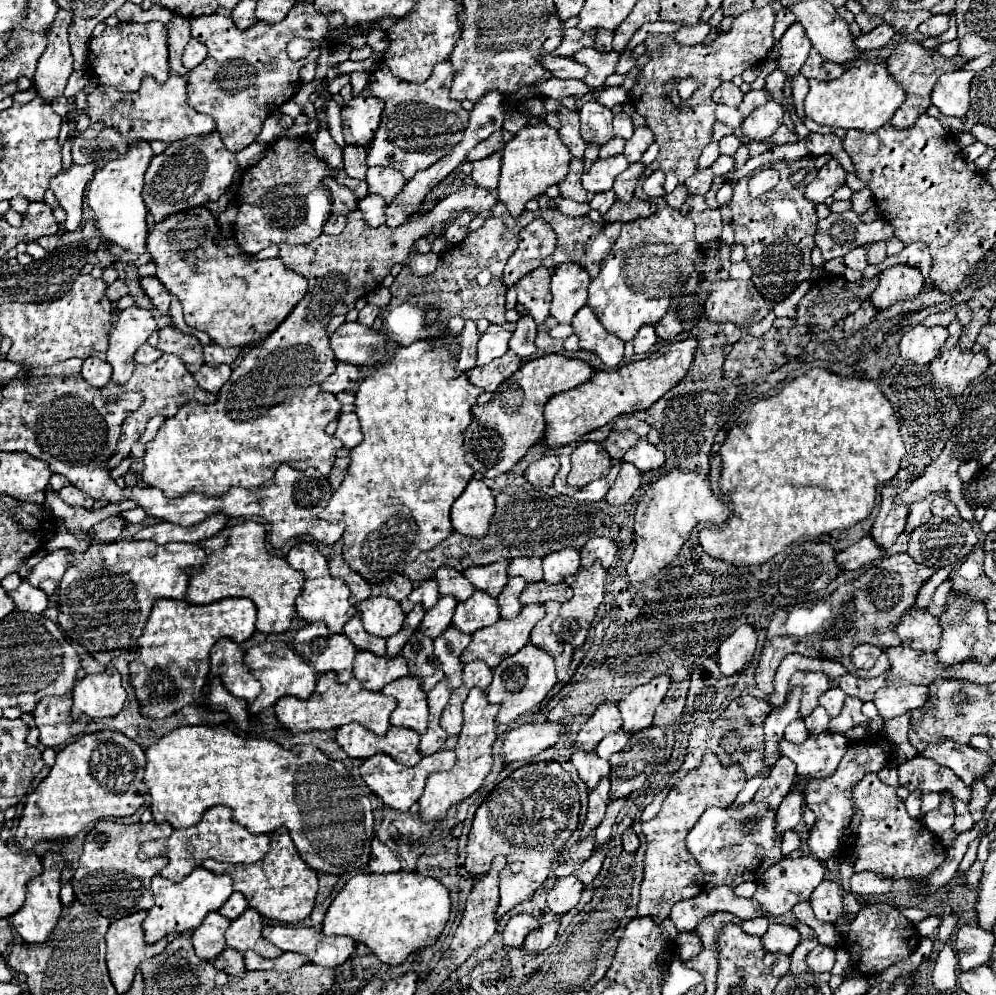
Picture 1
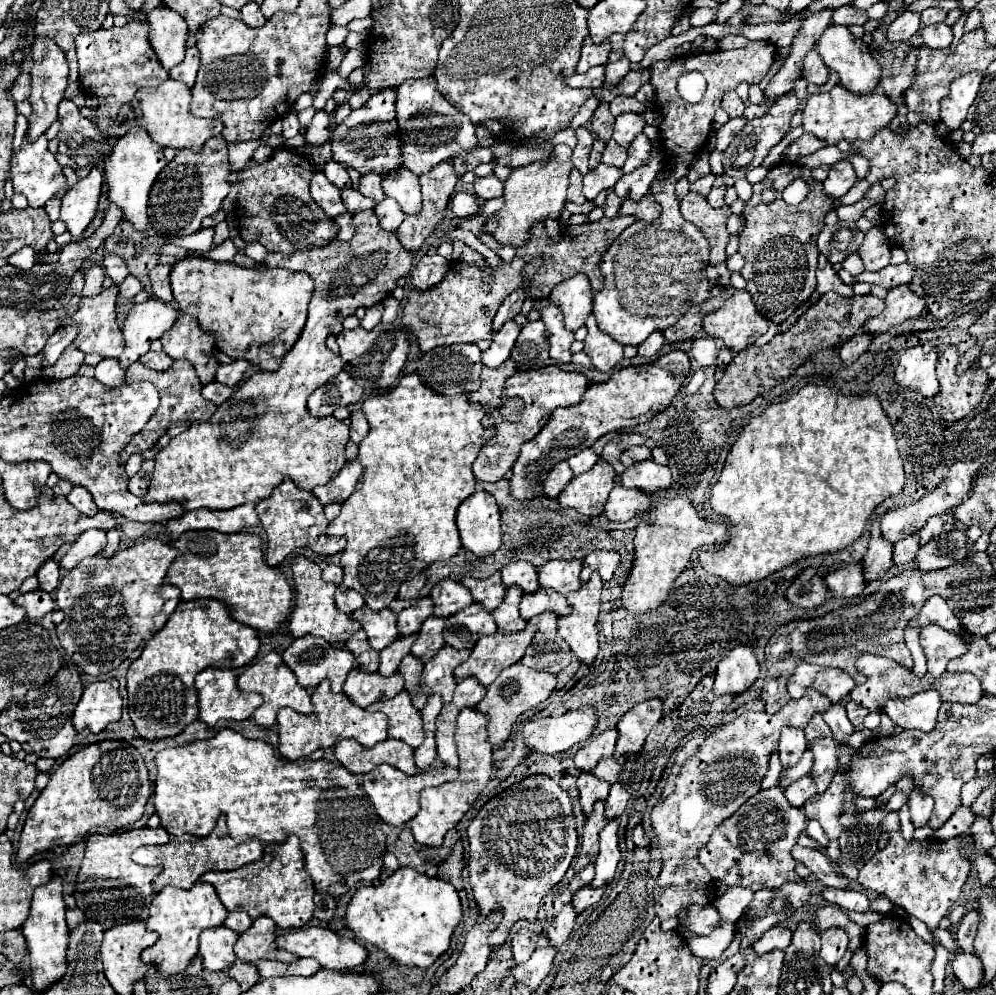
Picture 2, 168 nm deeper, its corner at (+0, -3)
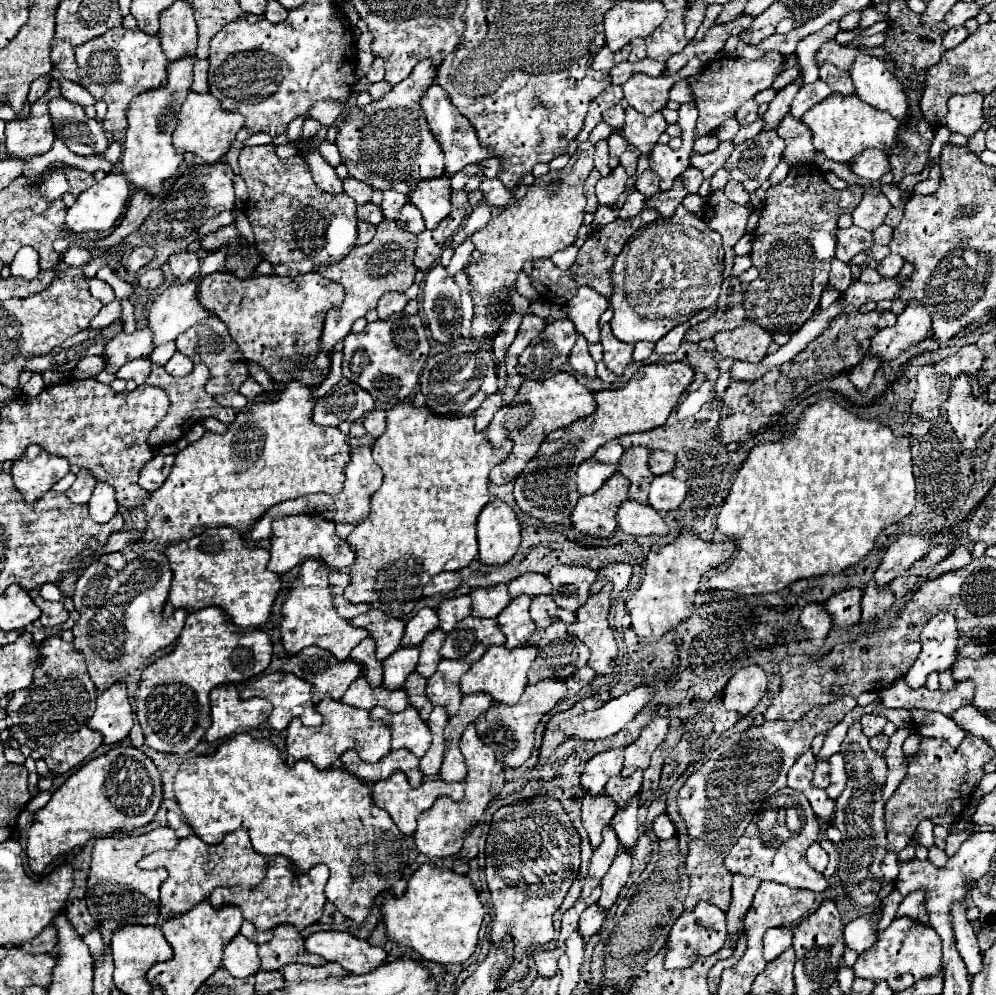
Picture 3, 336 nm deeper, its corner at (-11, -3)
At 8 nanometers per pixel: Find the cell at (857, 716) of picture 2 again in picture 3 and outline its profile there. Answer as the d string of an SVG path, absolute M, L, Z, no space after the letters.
M862 715L860 723L862 723L864 735L866 735L866 737L874 737L874 735L878 735L878 733L884 729L884 725L886 725L888 721L886 721L882 715Z

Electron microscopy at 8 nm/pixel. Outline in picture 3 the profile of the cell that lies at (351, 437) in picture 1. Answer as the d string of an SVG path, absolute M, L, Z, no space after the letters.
M370 411L364 419L362 419L362 425L366 427L366 431L372 435L372 437L380 437L382 435L382 431L386 429L386 423L384 423L384 419L386 419L386 411Z

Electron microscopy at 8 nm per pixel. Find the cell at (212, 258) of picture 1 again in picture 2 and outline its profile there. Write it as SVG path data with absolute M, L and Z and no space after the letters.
M187 257L177 261L171 271L171 289L179 309L187 315L193 315L199 325L213 333L217 347L231 355L233 359L245 359L257 365L261 371L277 371L281 359L289 347L297 341L297 333L303 331L307 321L307 307L315 291L313 279L307 273L289 271L289 269L245 269L235 263L217 263L203 257Z

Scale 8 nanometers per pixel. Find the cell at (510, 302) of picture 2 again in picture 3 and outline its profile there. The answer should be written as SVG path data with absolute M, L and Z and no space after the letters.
M512 311L512 313L506 317L504 325L500 327L500 331L498 331L498 333L494 335L494 339L492 339L492 351L494 351L496 359L498 359L498 375L500 375L500 377L506 375L506 369L502 367L502 365L504 365L504 359L506 359L506 349L508 349L508 345L512 345L514 337L516 337L516 331L518 331L518 327L520 327L522 317L524 317L522 313Z

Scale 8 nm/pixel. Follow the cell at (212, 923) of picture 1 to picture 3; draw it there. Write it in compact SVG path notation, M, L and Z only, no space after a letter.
M238 933L224 947L222 967L226 967L238 979L246 979L246 977L254 975L260 969L260 959L258 959L256 943Z

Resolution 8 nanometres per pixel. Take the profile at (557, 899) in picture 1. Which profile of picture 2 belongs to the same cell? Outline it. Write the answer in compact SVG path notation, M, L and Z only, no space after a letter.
M571 903L561 909L561 913L553 919L553 925L549 927L549 933L547 933L551 947L555 947L559 951L559 947L571 935L573 925L575 925L575 919L577 919L577 913L575 913L575 909L573 909Z

